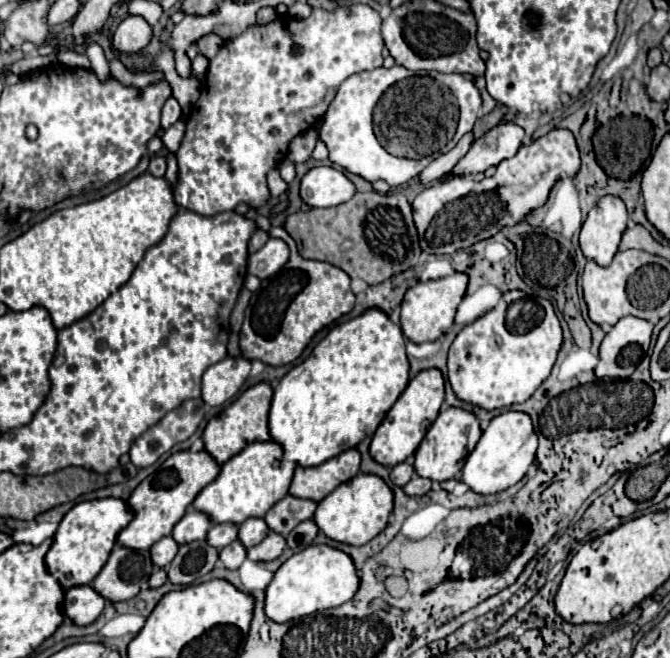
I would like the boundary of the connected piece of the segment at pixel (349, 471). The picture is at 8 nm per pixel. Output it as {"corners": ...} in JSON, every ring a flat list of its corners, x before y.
{"corners":[[349,449,317,467,297,467,289,487,289,495,299,499,321,501,337,485,353,479,359,473,359,451]]}

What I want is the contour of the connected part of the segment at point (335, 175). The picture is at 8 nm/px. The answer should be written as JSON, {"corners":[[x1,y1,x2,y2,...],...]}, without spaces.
{"corners":[[313,167,301,181,301,199,311,207,335,207,355,195,355,185,335,167]]}

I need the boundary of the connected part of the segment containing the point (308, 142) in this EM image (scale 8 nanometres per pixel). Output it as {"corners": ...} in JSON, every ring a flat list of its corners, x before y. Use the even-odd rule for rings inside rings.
{"corners":[[313,129,297,135,291,145,289,145,289,159,295,161,295,163,305,163,311,159,311,153,315,149,315,143,317,143,317,135]]}

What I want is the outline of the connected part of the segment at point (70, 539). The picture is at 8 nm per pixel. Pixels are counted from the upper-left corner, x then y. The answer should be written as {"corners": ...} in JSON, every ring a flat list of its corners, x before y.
{"corners":[[93,499,77,503,59,523,53,543,45,555,47,571,61,583,63,589,91,585,105,565,117,535,133,519,133,511,121,499]]}

